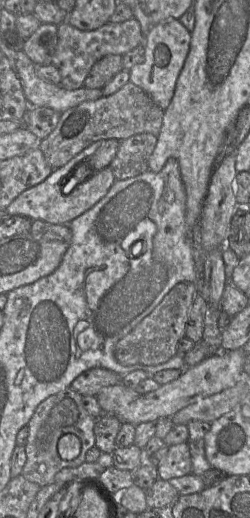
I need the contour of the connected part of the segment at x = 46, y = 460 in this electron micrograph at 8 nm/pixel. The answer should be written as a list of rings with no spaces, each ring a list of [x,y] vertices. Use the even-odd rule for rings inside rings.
[[[70,387],[49,396],[42,401],[27,424],[29,434],[25,444],[26,462],[22,475],[28,481],[40,487],[54,483],[55,475],[63,468],[77,467],[85,462],[88,450],[95,446],[94,424],[96,419],[91,417],[82,404],[82,395]],[[64,434],[76,435],[81,443],[79,455],[72,460],[63,460],[58,454],[57,444]]]

